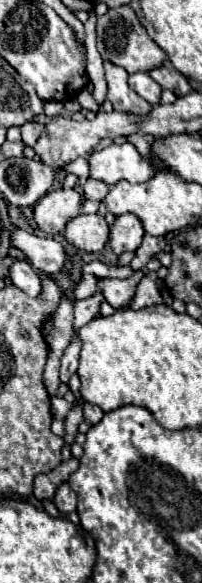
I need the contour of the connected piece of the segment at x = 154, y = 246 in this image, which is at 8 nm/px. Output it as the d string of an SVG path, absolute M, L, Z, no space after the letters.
M145 235L145 239L143 239L143 243L141 243L141 247L135 251L135 257L133 257L133 261L129 263L131 265L131 269L133 271L137 271L137 269L143 269L145 265L147 265L147 261L151 259L151 257L155 257L159 251L163 251L165 249L165 239L163 237L153 237L153 235Z

